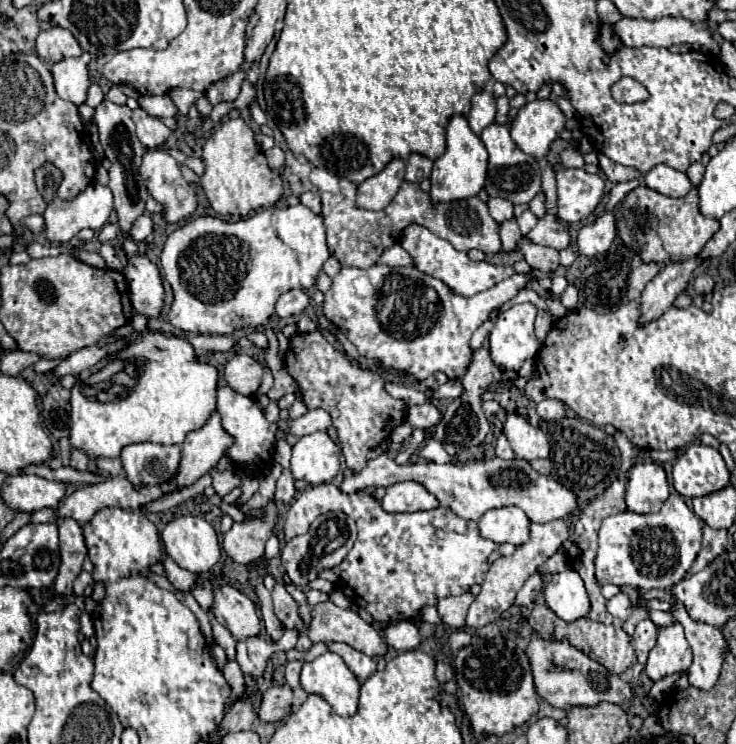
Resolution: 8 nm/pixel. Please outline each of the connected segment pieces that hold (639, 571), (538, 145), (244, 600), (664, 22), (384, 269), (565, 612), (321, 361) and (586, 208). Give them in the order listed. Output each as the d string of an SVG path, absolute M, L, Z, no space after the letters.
M672 493L660 513L638 515L622 511L602 521L598 531L596 579L602 585L632 585L642 591L674 587L694 563L702 543L702 521L684 503L682 495Z
M536 99L526 103L512 121L512 139L534 157L546 157L550 143L560 137L566 127L566 115L556 99Z
M228 583L214 587L214 615L220 625L224 625L238 641L260 633L260 619L256 615L256 605L244 593Z
M624 17L612 27L614 27L614 37L626 47L672 47L672 45L688 43L696 51L702 51L702 53L710 53L710 55L720 53L718 43L710 35L710 25L708 23L692 23L692 21L686 21L682 17L664 17L664 19L656 19L656 21L626 19Z
M382 263L370 269L342 267L326 293L324 315L344 331L360 355L378 359L390 373L406 371L420 381L442 371L450 379L462 379L472 361L472 333L494 309L526 289L530 281L536 281L532 273L514 273L488 291L464 297L416 267L388 267Z
M566 569L556 575L546 575L544 599L546 605L562 621L576 621L580 617L586 617L590 611L590 601L584 583L574 569Z
M320 329L306 335L294 335L290 343L292 351L284 357L284 369L296 381L298 395L306 403L308 411L320 407L330 413L348 469L362 471L366 467L366 453L386 441L394 429L406 421L406 403L386 393L386 379L382 373L364 369L356 361L348 359L344 351L330 345Z
M560 169L558 181L558 217L566 223L586 219L602 199L604 181L584 169Z

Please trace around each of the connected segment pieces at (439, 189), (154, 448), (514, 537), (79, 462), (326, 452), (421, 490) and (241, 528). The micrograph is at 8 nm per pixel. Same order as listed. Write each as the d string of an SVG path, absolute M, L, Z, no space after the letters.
M454 115L450 119L450 125L446 127L446 153L434 161L434 169L430 175L432 201L448 203L478 195L478 191L484 187L486 171L488 171L488 153L486 147L482 145L480 135L476 135L470 129L466 115Z
M134 443L126 445L120 453L126 477L134 485L156 485L172 479L180 461L178 445Z
M498 507L486 511L478 519L480 535L494 543L522 545L528 541L528 517L518 507Z
M74 449L72 457L70 457L70 467L78 469L78 471L86 471L88 469L88 455L78 451L78 449Z
M326 431L304 435L292 447L290 469L294 479L304 479L310 485L328 483L340 469L340 449Z
M404 481L394 483L386 489L382 507L388 513L406 513L406 511L414 513L414 511L430 511L440 505L438 499L424 485L416 481Z
M270 499L262 509L262 517L234 523L232 529L224 535L222 547L236 563L252 563L264 555L264 543L274 533L276 523L278 509Z

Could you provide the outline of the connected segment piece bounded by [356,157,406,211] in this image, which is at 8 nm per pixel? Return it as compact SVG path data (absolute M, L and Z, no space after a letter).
M394 157L384 167L384 171L360 183L358 197L356 197L358 207L372 209L372 211L384 209L398 193L398 187L404 181L404 169L406 169L406 163L400 157Z

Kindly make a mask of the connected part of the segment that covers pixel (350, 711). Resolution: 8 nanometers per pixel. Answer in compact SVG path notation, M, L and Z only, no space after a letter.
M326 651L314 661L304 663L302 689L306 693L324 697L342 717L350 717L356 713L360 683L346 667L342 657L332 651Z

